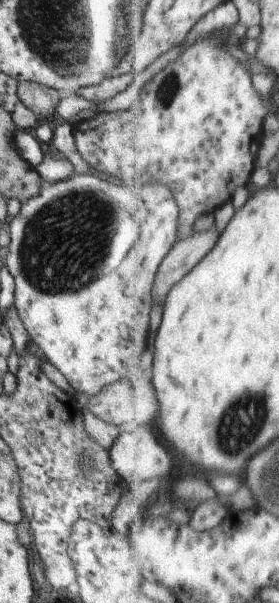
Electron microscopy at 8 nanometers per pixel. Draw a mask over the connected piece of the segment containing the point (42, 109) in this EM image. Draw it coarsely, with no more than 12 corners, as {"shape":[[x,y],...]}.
{"shape":[[29,80],[16,82],[19,101],[40,120],[62,96]]}

